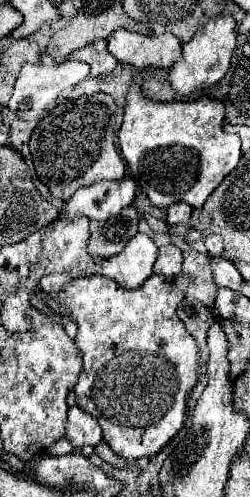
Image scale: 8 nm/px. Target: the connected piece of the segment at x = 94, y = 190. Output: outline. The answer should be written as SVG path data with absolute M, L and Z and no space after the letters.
M133 179L121 181L99 181L89 187L81 187L65 205L65 217L85 215L89 219L107 221L119 215L121 209L129 207L135 199Z

